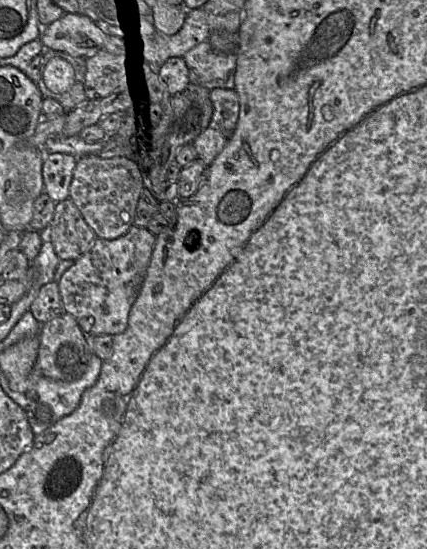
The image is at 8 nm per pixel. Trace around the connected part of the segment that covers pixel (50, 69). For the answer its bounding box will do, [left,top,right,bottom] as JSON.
[36,50,85,112]

